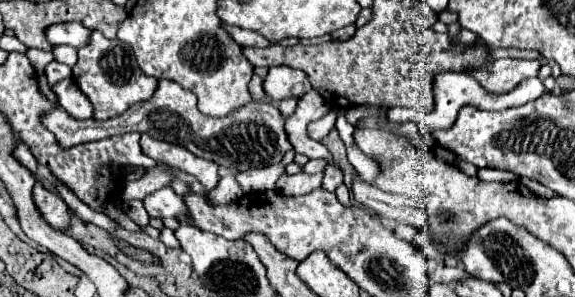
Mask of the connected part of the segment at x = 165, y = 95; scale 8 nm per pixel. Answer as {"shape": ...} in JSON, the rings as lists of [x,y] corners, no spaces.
{"shape":[[[161,79],[157,83],[157,89],[149,101],[139,103],[127,113],[113,117],[109,121],[79,121],[67,115],[67,111],[55,107],[51,113],[43,117],[43,125],[55,135],[63,149],[71,149],[81,143],[99,141],[123,133],[145,133],[153,139],[177,143],[201,159],[211,159],[217,165],[225,165],[239,171],[275,165],[287,151],[293,149],[285,133],[285,119],[281,111],[271,103],[251,103],[227,117],[207,117],[199,113],[195,95],[191,95],[179,83],[169,79]]]}

